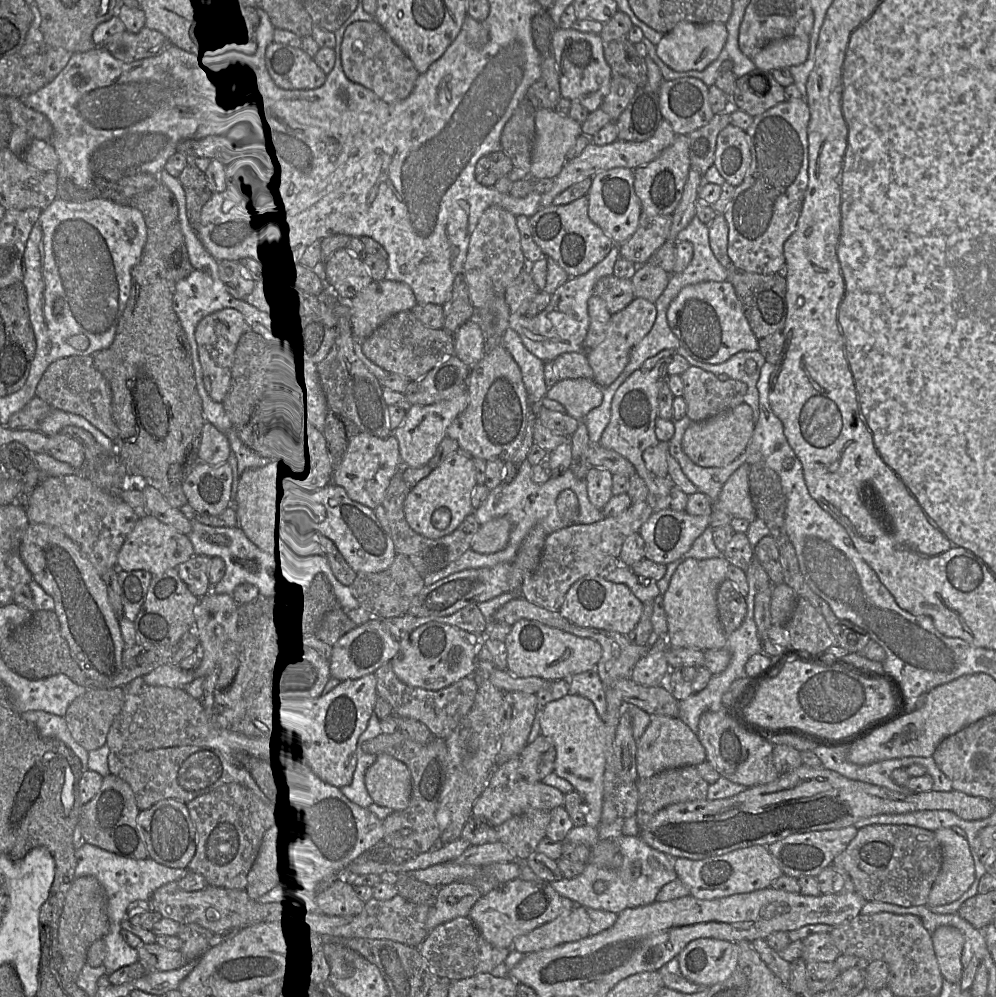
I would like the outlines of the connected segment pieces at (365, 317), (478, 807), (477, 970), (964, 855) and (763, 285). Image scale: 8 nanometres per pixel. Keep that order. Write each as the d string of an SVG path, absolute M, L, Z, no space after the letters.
M383 279L380 281L375 281L373 280L366 288L364 288L362 291L360 291L356 296L354 296L351 300L349 301L343 301L343 302L348 302L348 307L349 307L349 320L350 320L350 324L351 324L351 329L352 329L352 333L354 335L355 340L359 340L362 341L364 339L366 339L369 335L371 335L385 320L387 320L390 316L392 316L393 314L396 314L398 312L402 312L402 311L407 311L407 310L412 310L417 302L416 302L416 298L414 295L413 290L411 289L411 287L404 283L404 282L400 282L400 281L394 281L394 280L387 280L387 279Z
M513 758L508 762L495 766L486 787L476 800L472 814L474 817L486 821L493 826L499 826L513 816L520 815L528 810L553 810L564 806L564 794L557 788L543 781L529 783L519 773L520 759Z
M459 916L438 925L428 932L418 949L439 978L452 981L490 973L507 958L510 951L510 948L498 948L489 943L469 916Z
M950 828L935 831L942 853L942 867L928 897L928 906L946 905L958 900L975 880L975 864L966 838Z
M727 267L727 281L729 281L742 304L744 314L755 334L759 352L767 363L776 365L785 344L785 322L787 318L787 280L780 273L758 274L736 267Z

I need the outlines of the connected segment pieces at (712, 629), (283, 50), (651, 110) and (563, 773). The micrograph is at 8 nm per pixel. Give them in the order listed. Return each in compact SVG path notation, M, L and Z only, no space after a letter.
M721 556L704 560L688 558L677 567L667 591L662 595L668 626L666 639L670 647L701 651L725 648L727 635L718 617L717 591L727 579L729 565Z
M273 41L266 51L266 65L275 84L287 90L315 89L326 80L323 70L301 48Z
M647 86L639 87L626 109L615 121L618 140L646 141L654 135L663 119L659 92L654 92Z
M567 694L543 707L540 726L541 734L550 738L556 748L553 772L568 780L581 795L586 825L598 828L604 802L603 779L606 766L606 726L603 719L592 701L579 695Z

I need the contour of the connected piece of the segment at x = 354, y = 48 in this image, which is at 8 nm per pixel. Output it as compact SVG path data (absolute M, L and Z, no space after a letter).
M375 20L356 21L346 28L340 56L344 74L350 81L372 90L389 104L406 99L420 75L410 58Z

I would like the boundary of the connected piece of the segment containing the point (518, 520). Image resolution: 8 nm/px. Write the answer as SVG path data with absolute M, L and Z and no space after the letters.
M527 460L522 462L515 478L508 484L500 484L497 488L492 489L488 498L474 511L474 515L480 525L498 517L506 517L511 521L512 530L506 548L494 554L479 554L469 549L458 560L452 562L447 567L426 575L423 578L425 586L434 584L451 574L463 570L492 568L498 564L513 562L523 540L536 525L541 525L547 536L555 531L569 527L568 522L564 522L560 518L556 506L556 499L563 490L573 491L578 499L579 516L577 518L577 524L574 525L589 525L605 519L602 510L596 508L590 502L586 481L577 478L571 469L567 469L559 476L552 476L544 484L536 484L532 481L531 470L532 465Z

